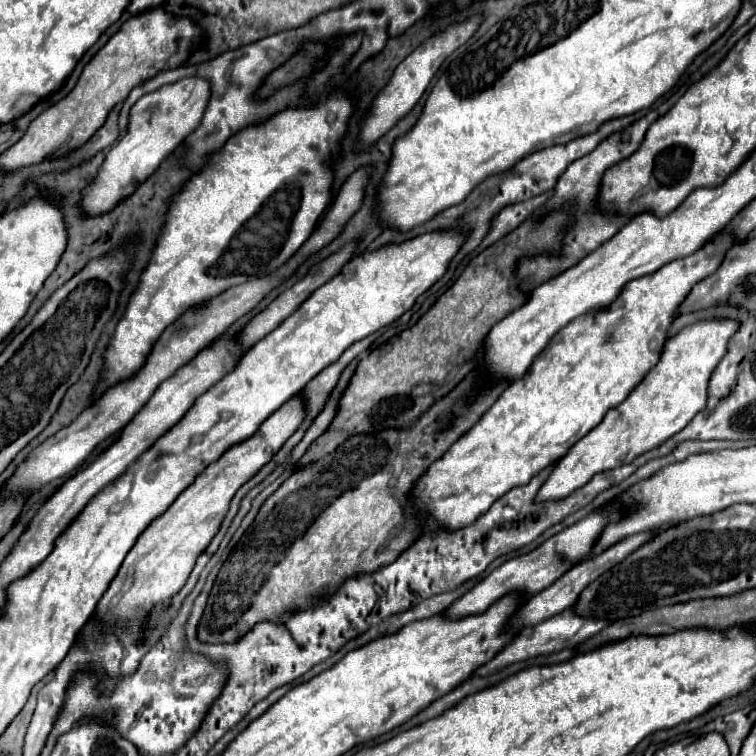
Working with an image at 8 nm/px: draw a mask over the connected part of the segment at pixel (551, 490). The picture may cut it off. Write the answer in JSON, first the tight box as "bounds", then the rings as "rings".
{"bounds":[536,319,738,503],"rings":[[[732,319],[700,321],[674,335],[664,345],[658,363],[648,371],[638,387],[630,391],[626,401],[616,407],[616,413],[614,409],[608,411],[602,423],[570,447],[570,451],[556,463],[550,477],[540,487],[536,503],[568,497],[572,491],[584,487],[596,473],[632,463],[638,455],[658,447],[676,431],[686,427],[694,415],[706,409],[710,371],[714,371],[716,363],[720,363],[722,355],[726,355],[726,343],[736,329],[738,323]]]}

